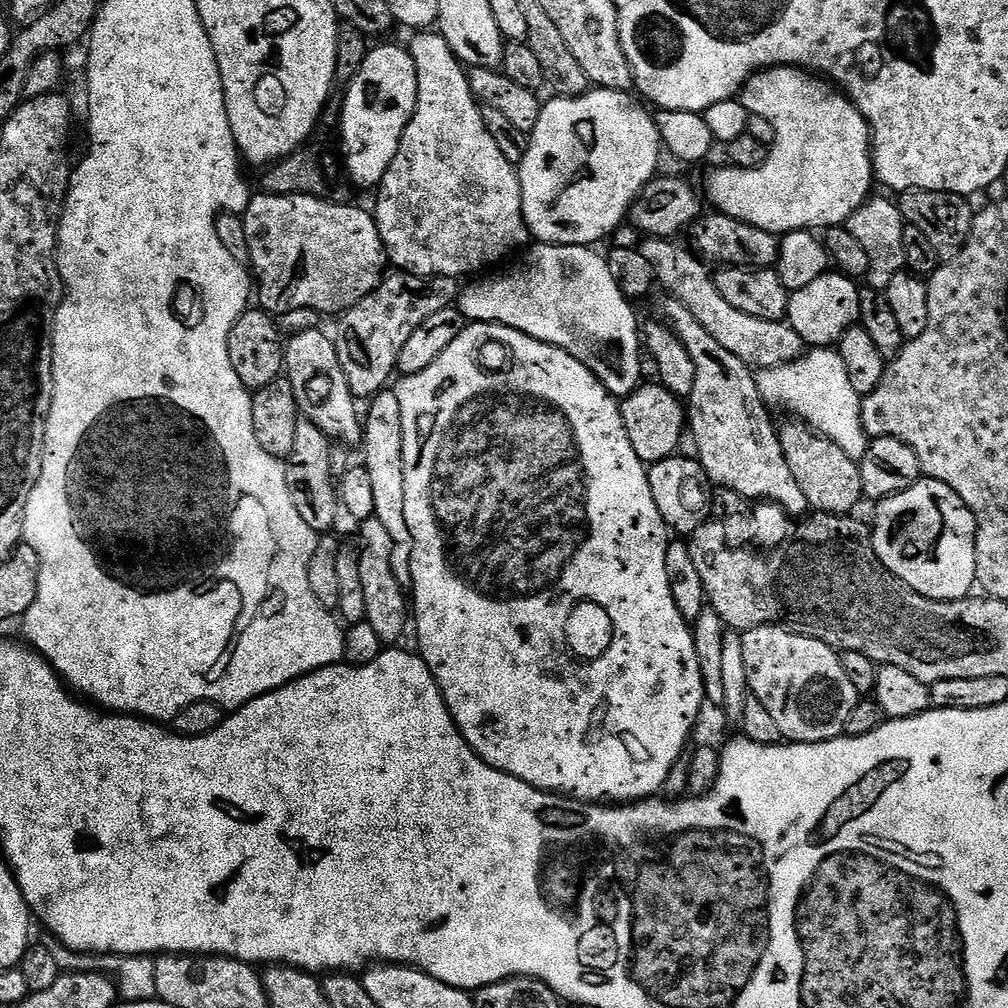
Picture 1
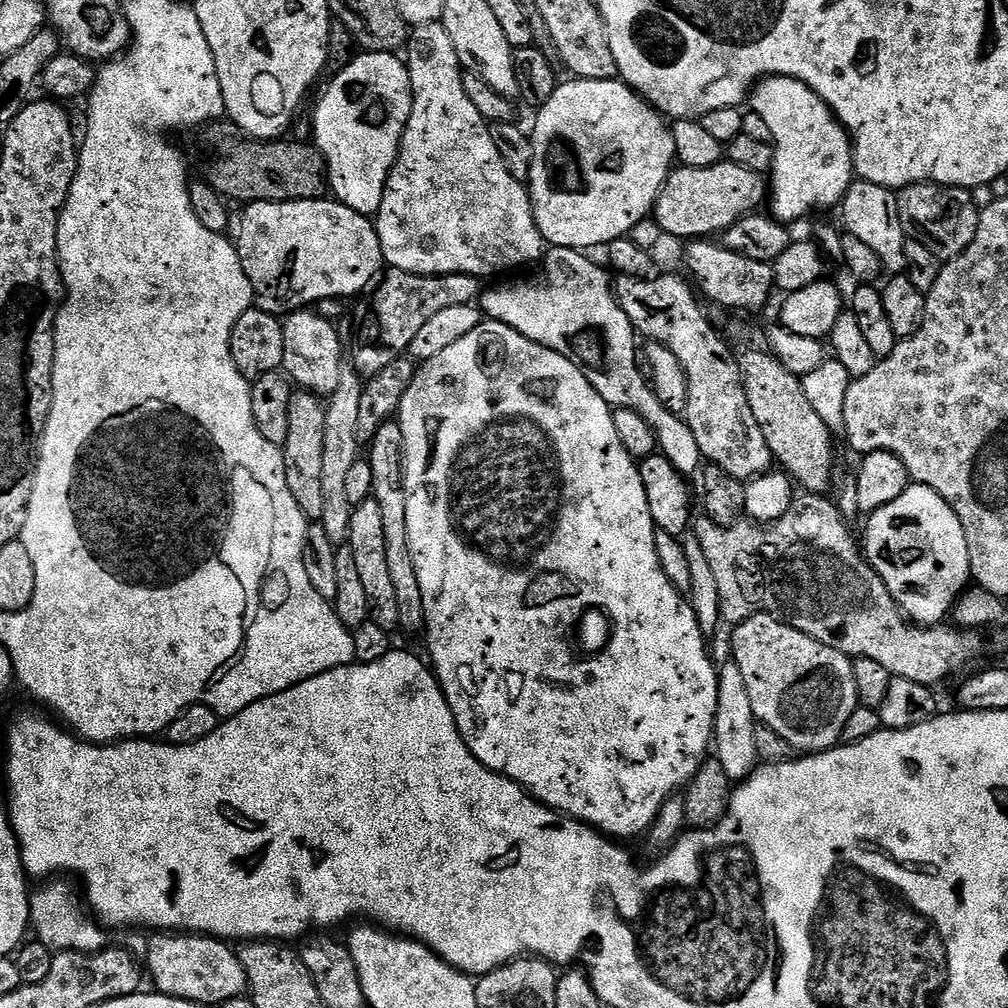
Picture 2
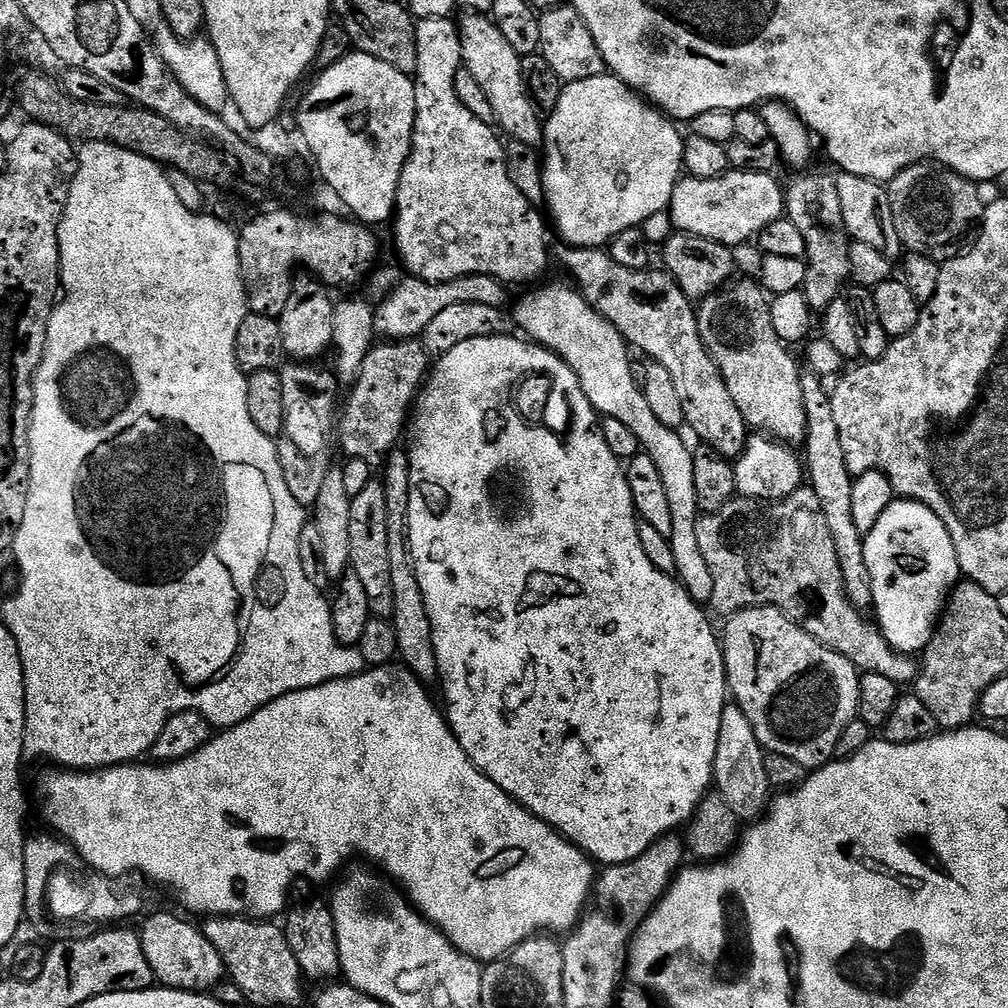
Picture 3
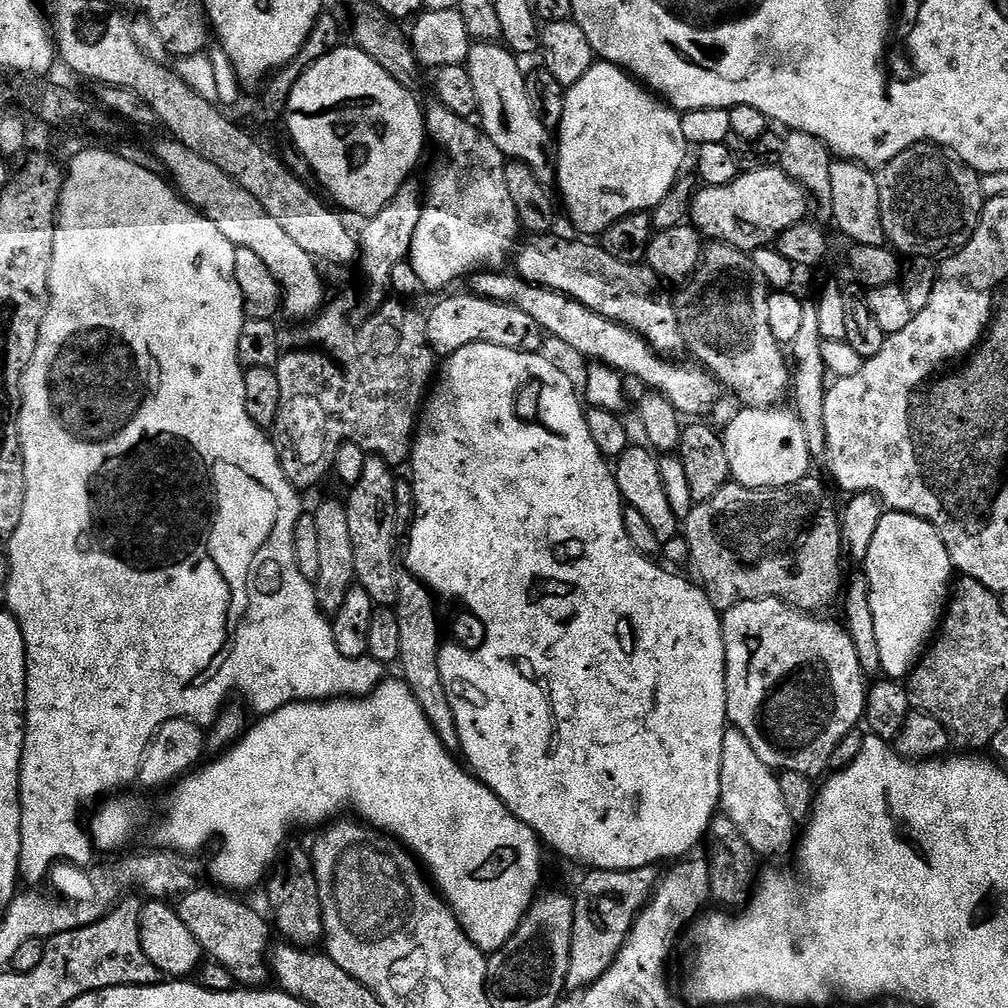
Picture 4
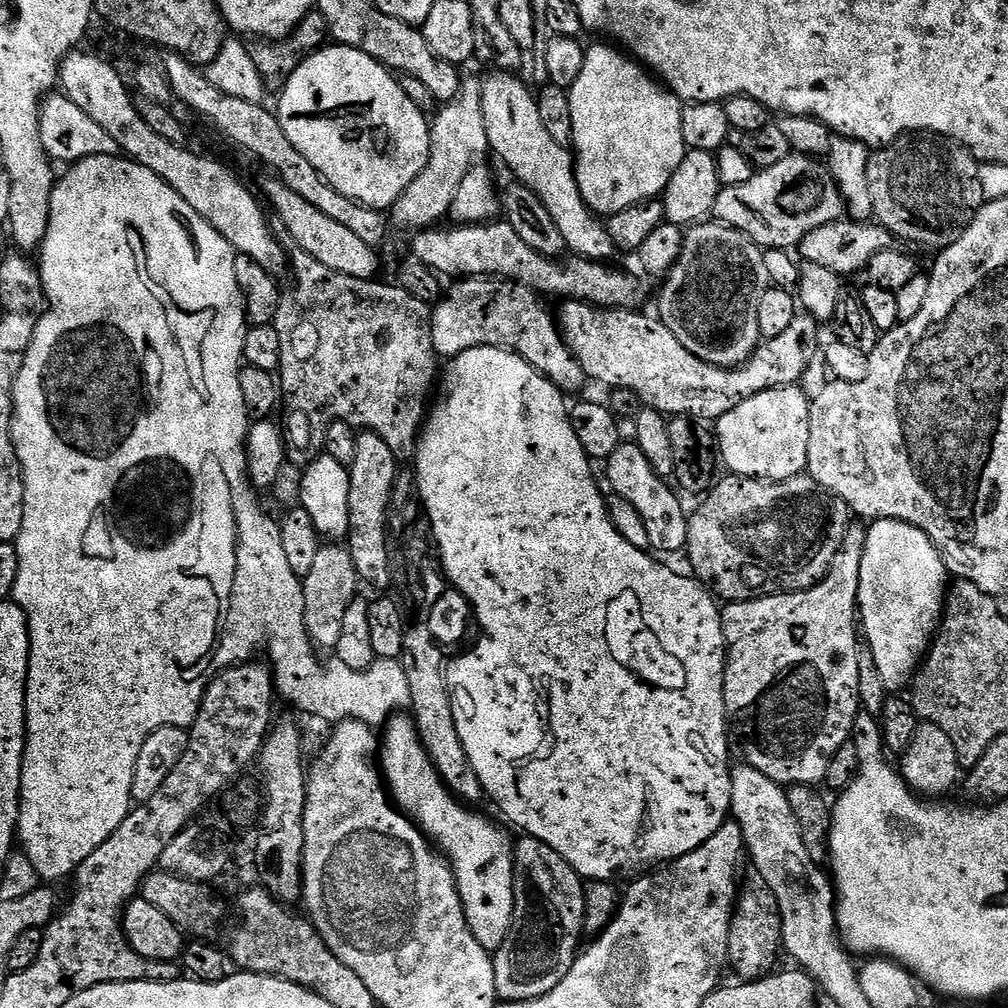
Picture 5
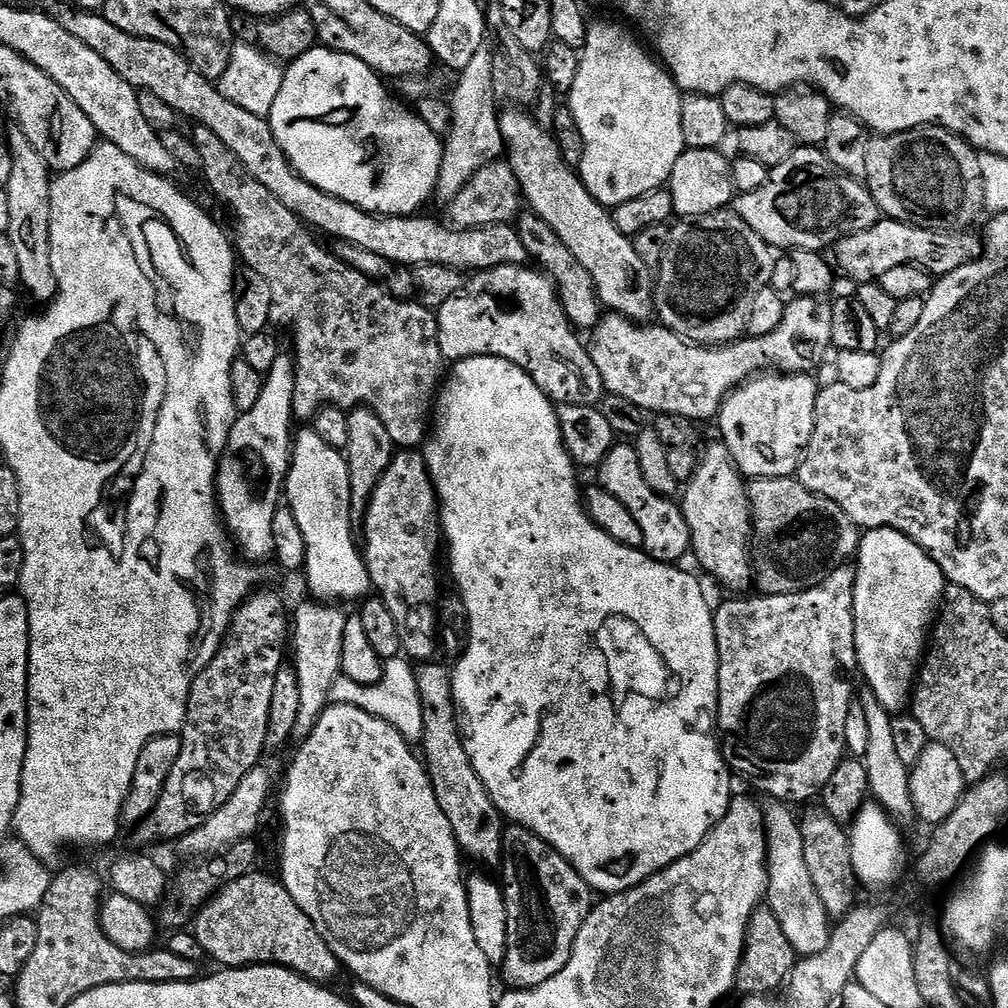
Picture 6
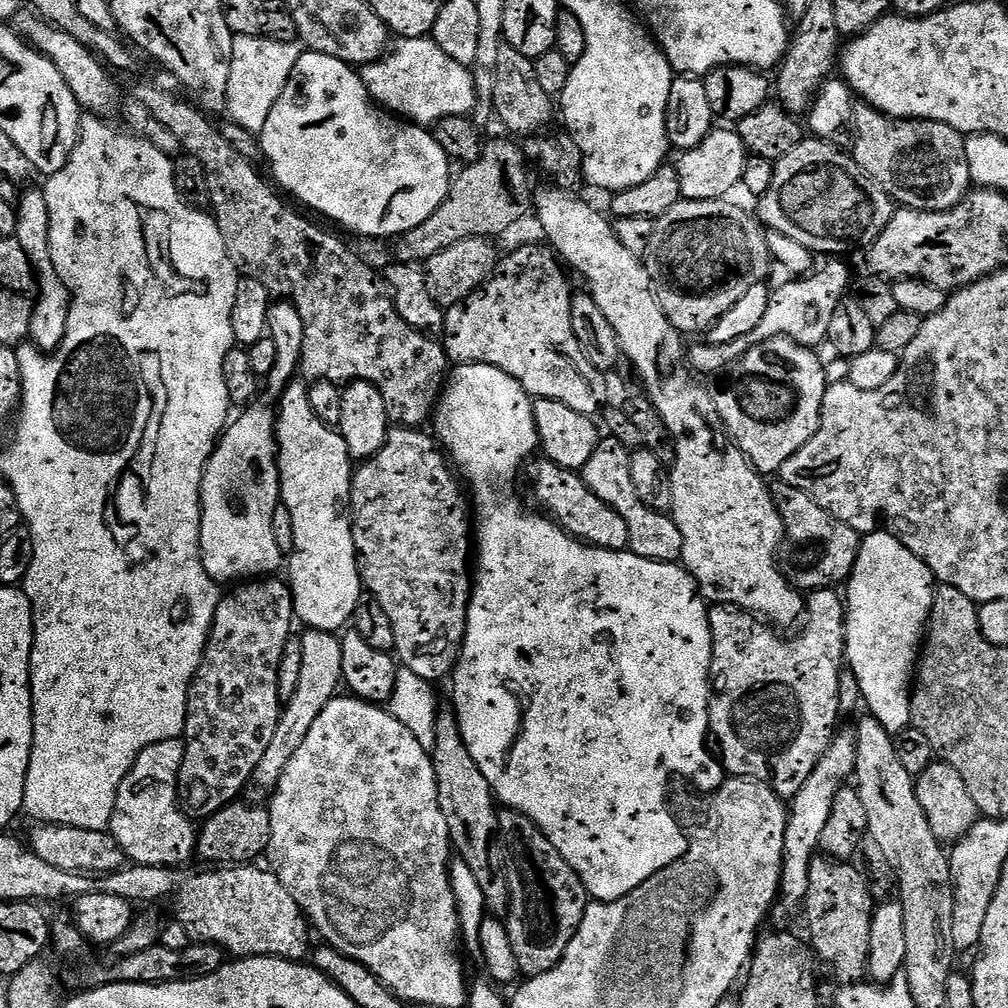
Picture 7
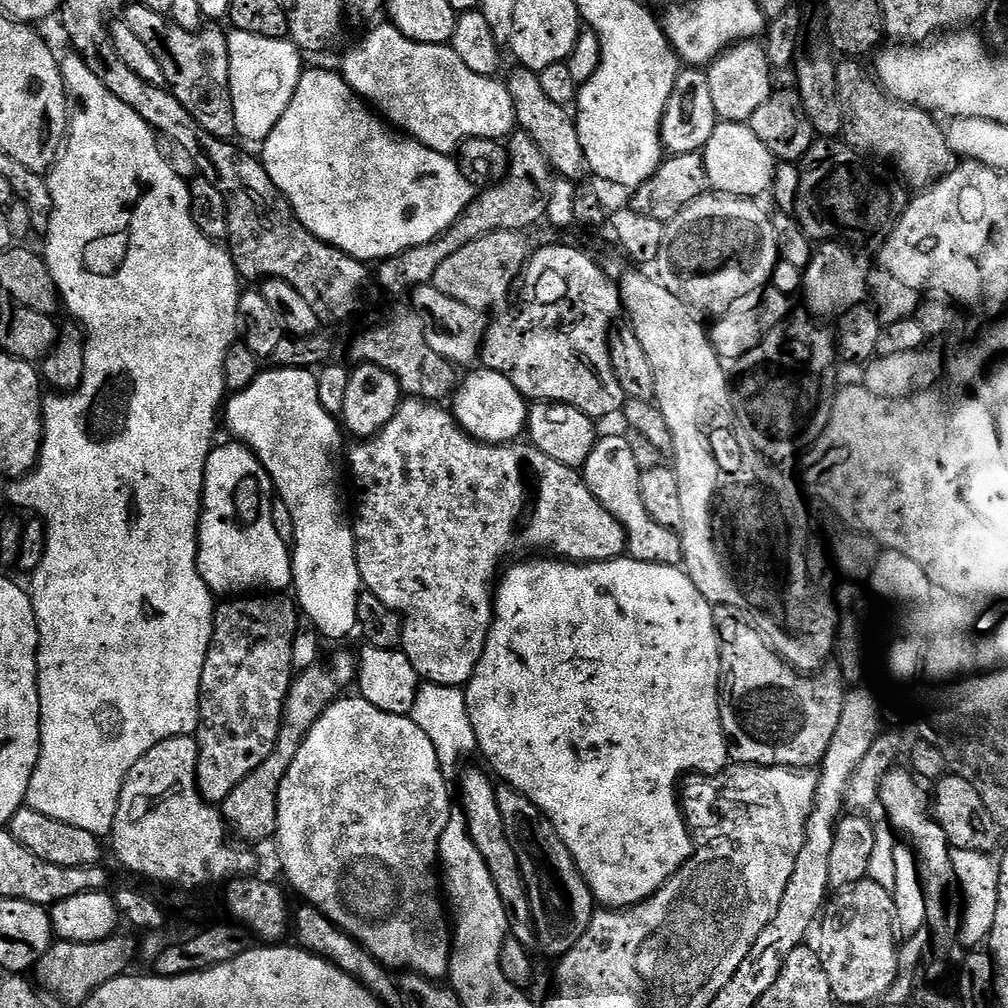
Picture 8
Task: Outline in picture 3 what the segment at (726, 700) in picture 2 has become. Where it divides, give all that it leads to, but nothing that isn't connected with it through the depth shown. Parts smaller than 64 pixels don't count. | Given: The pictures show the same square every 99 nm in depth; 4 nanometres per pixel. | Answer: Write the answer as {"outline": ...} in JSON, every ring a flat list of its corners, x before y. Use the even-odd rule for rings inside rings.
{"outline":[[735,702,725,704,722,710,722,727,718,730,718,750,714,754,715,791,734,810,737,821,755,822,765,815,770,804,770,785,766,770,765,750,750,726,750,718]]}

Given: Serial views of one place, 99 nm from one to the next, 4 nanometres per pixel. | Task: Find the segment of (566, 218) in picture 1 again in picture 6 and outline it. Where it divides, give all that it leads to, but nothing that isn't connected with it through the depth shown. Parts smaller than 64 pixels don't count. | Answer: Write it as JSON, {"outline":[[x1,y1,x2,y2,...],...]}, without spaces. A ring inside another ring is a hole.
{"outline":[[600,20,597,24,592,22,587,25,578,78,574,78,574,86,566,94,566,108,572,112,575,130,585,146,578,167,580,181,588,193,609,210,617,208,622,202,630,202,630,198,642,198,642,194,665,187,674,170,674,162,678,162,686,150,682,138,680,89,663,63,657,62,653,53,631,31,628,33,623,23,620,24]]}

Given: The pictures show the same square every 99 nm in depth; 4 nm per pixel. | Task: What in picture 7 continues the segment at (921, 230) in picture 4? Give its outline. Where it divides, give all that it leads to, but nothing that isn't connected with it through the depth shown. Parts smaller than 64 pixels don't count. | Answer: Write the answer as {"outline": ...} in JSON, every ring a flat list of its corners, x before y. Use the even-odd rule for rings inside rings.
{"outline":[[860,102,854,114,854,164,872,179,900,208,913,208,919,212,945,212,964,201,973,187,970,166,966,162,965,137,958,130,933,120,895,120,883,116,877,108]]}

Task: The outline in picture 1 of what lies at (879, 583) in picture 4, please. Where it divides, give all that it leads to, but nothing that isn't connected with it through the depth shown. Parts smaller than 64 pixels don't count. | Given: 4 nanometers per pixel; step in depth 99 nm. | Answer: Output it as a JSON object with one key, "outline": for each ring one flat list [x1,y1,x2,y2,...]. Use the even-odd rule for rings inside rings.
{"outline":[[921,478,914,486,879,501,875,508,872,545,876,559,890,570,890,574,931,600,963,600,973,591,971,588,976,584,976,516,946,482]]}

